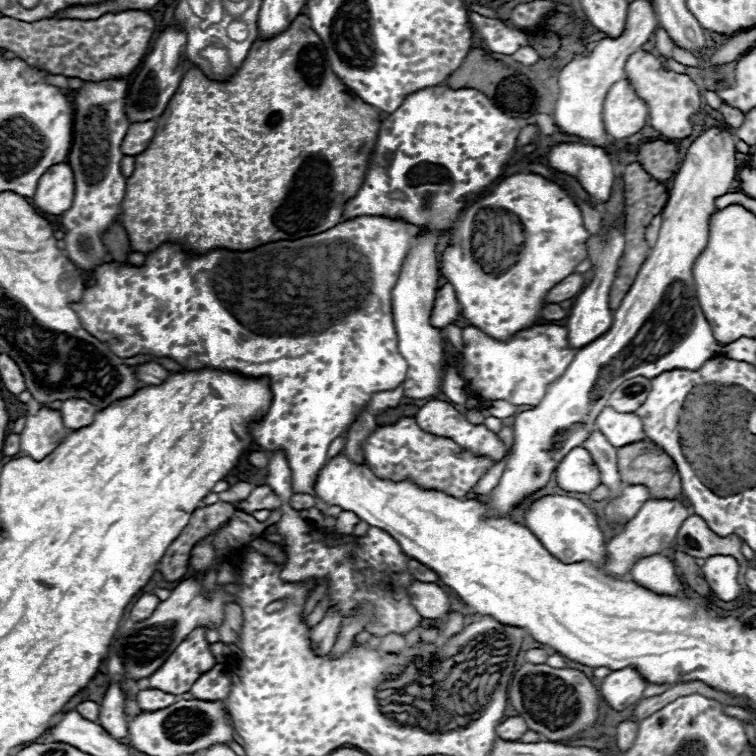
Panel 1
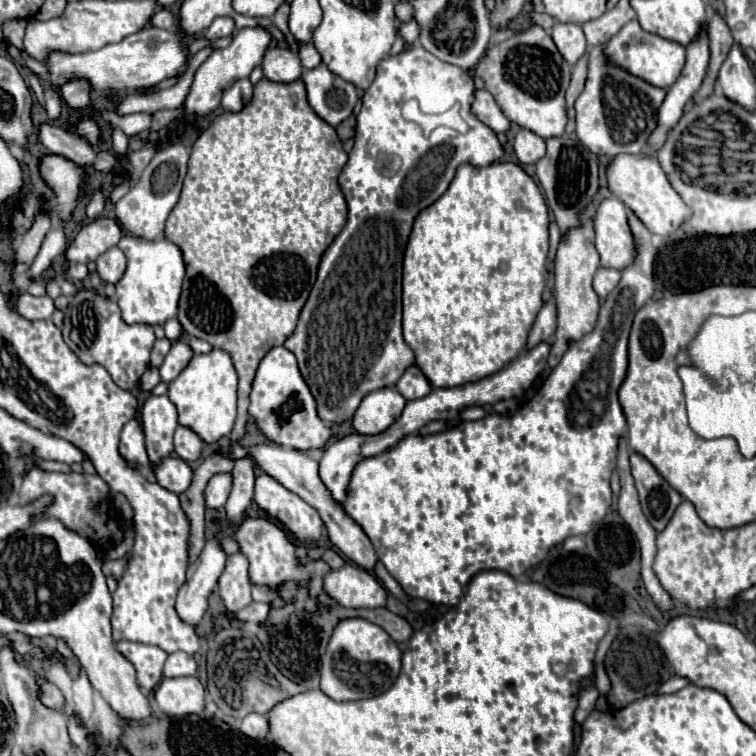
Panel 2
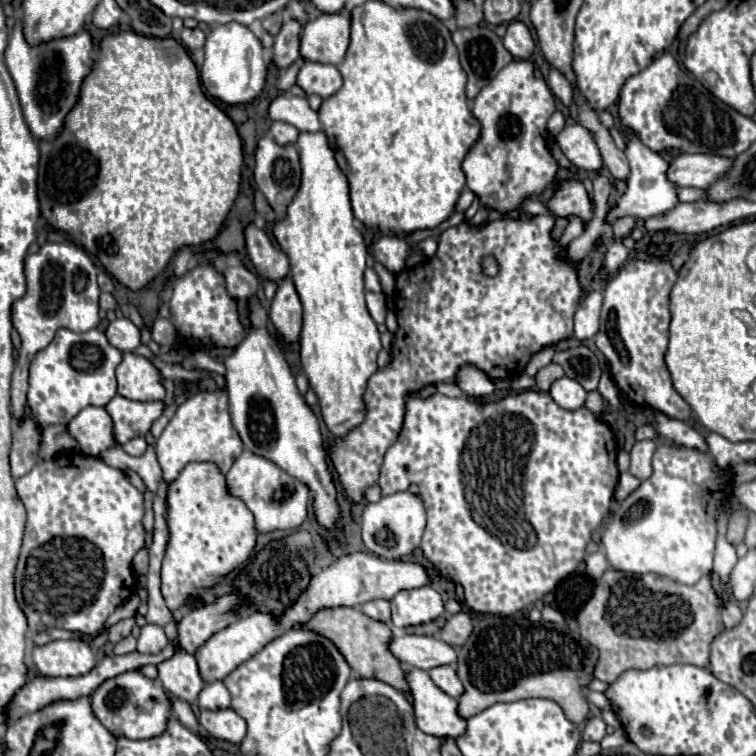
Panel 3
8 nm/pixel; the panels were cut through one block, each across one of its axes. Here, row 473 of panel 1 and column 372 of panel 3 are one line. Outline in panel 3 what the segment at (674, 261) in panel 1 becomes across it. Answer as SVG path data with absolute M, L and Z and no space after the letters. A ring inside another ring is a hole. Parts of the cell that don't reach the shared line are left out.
M396 492L396 494L384 496L380 502L366 504L360 526L362 526L364 546L370 552L374 552L378 558L384 558L384 560L398 560L402 556L412 554L412 550L420 546L420 538L426 526L424 504L420 496L414 496L410 492Z

